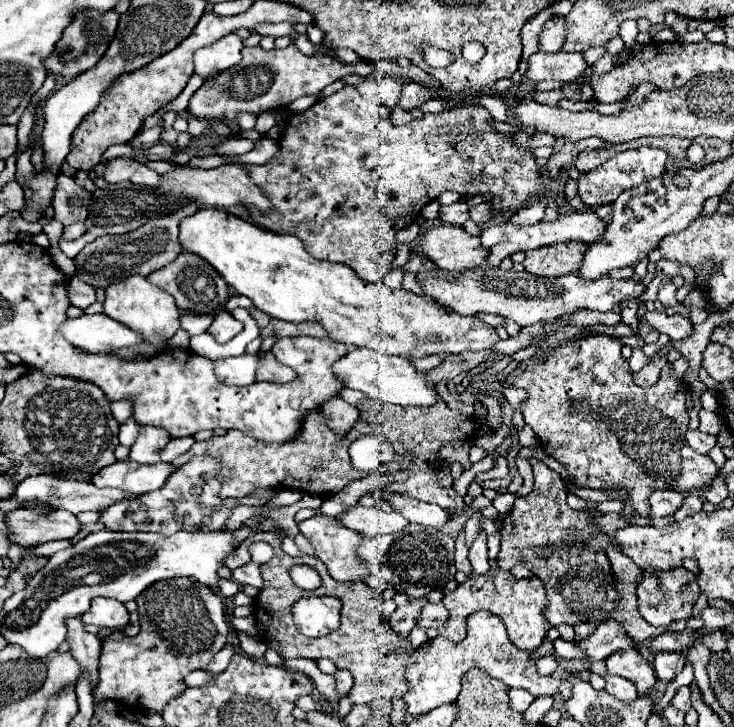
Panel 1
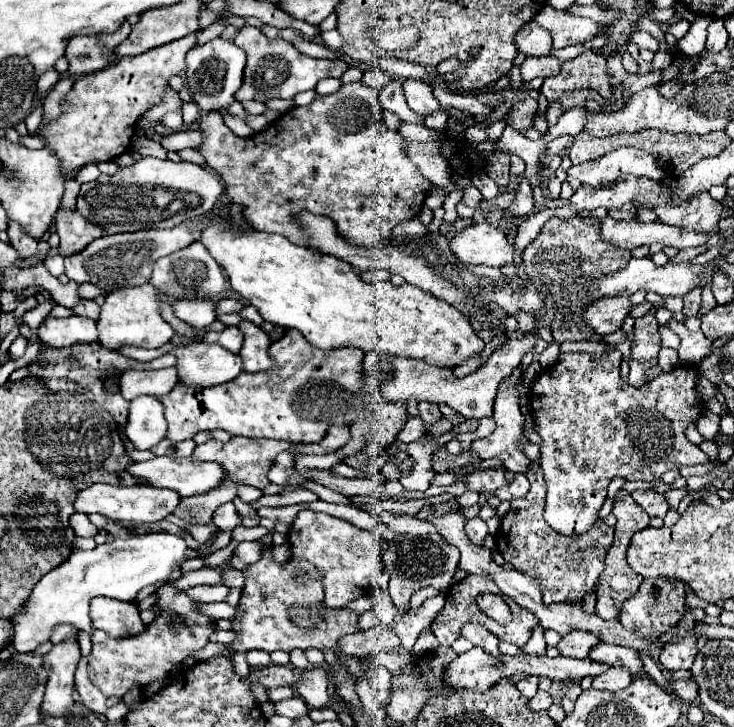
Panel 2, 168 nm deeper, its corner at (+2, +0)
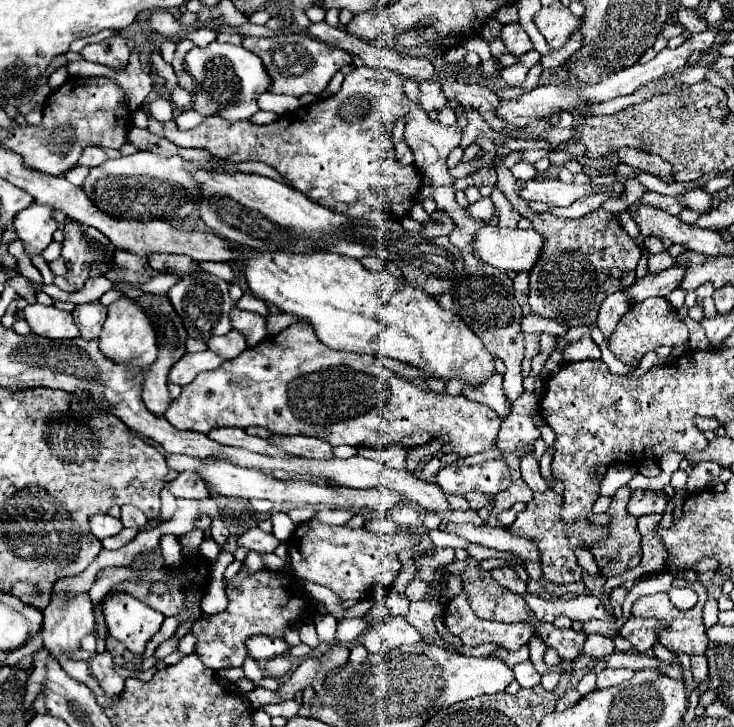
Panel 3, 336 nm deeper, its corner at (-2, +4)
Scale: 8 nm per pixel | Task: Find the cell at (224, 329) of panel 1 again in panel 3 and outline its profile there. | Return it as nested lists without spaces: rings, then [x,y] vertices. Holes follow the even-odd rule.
[[[232,329],[232,331],[226,333],[226,335],[210,337],[210,339],[208,339],[208,347],[210,347],[212,351],[218,351],[224,359],[234,359],[234,357],[238,357],[238,355],[246,349],[246,341],[244,341],[244,337],[240,335],[240,331]]]

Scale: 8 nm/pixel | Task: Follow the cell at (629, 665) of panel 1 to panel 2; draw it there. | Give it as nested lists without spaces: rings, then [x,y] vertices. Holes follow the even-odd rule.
[[[600,641],[598,647],[594,647],[594,651],[590,651],[590,659],[598,661],[598,663],[610,663],[612,667],[624,665],[632,671],[634,677],[638,677],[642,671],[642,661],[638,657],[638,651],[620,647],[620,645],[610,645],[610,643]]]

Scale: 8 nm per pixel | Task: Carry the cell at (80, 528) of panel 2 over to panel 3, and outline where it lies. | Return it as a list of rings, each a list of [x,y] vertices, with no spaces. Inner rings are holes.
[[[94,515],[94,517],[90,517],[88,523],[90,523],[90,531],[96,539],[112,537],[112,535],[120,533],[120,529],[122,529],[120,519],[110,517],[110,515]]]

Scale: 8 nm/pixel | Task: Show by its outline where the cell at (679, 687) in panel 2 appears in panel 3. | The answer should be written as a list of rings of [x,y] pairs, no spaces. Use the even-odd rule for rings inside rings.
[[[692,655],[692,677],[696,683],[704,681],[706,675],[708,675],[708,663],[706,663],[706,657],[704,655]]]

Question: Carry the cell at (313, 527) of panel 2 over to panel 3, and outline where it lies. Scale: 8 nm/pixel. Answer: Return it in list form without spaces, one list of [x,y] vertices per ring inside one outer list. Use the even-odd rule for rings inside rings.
[[[308,519],[296,527],[288,539],[288,555],[292,573],[312,583],[332,589],[340,599],[364,599],[385,596],[390,583],[400,571],[398,551],[416,545],[416,533],[398,531],[394,535],[378,535],[366,527],[350,529],[342,525],[326,525]]]

